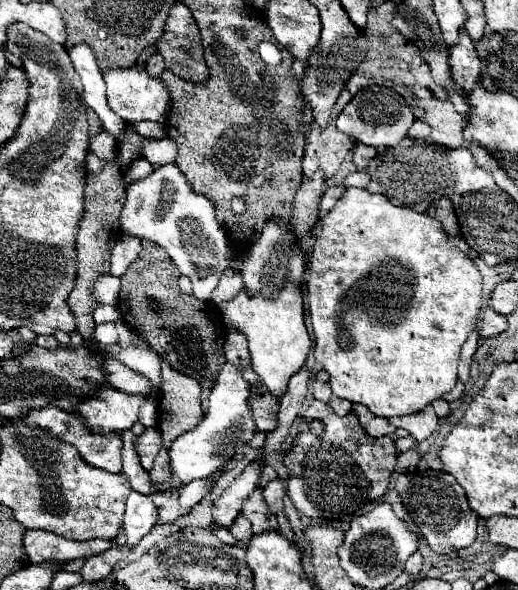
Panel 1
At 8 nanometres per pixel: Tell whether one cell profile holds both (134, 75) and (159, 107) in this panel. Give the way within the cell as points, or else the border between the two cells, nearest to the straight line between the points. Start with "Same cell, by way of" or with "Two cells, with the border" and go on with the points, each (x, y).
Same cell, by way of (148, 96), (161, 99)

